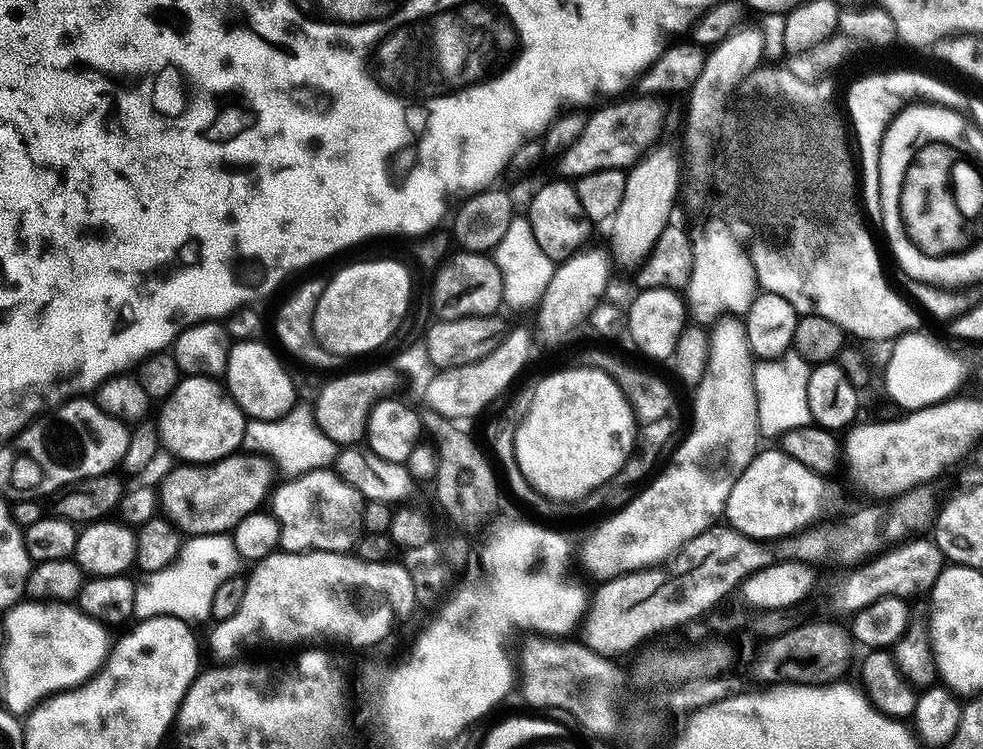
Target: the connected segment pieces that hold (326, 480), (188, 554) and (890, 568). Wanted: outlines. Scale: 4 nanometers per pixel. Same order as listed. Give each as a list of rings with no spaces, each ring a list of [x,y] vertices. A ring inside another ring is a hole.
[[[317,467],[312,472],[302,472],[285,481],[285,484],[280,482],[275,485],[270,497],[270,511],[280,527],[280,548],[285,552],[351,553],[362,535],[360,523],[366,501],[360,492],[347,484],[335,470],[328,468]]]
[[[219,532],[194,536],[185,541],[180,557],[170,567],[149,572],[136,586],[134,594],[134,617],[137,621],[155,616],[173,616],[179,620],[197,622],[208,620],[212,614],[214,594],[226,578],[241,571],[242,561],[231,535]]]
[[[905,539],[897,543],[896,548],[879,554],[847,569],[848,572],[828,592],[828,608],[833,617],[851,618],[860,612],[870,602],[878,602],[878,598],[887,596],[903,596],[916,598],[919,592],[927,593],[934,586],[938,574],[946,567],[942,550],[936,545],[935,539],[912,540]]]

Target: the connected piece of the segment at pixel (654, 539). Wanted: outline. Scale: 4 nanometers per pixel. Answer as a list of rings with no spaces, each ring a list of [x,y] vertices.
[[[728,318],[717,323],[710,335],[712,346],[708,373],[694,388],[696,401],[692,404],[692,429],[684,441],[681,439],[675,445],[676,453],[675,448],[671,453],[672,465],[664,473],[661,471],[651,482],[645,483],[623,507],[616,510],[621,512],[613,511],[613,516],[602,521],[592,532],[592,541],[584,552],[584,564],[603,581],[626,572],[638,572],[642,568],[663,565],[680,551],[682,545],[690,542],[690,538],[713,527],[724,515],[726,498],[730,498],[734,482],[738,482],[742,470],[750,466],[757,454],[756,443],[761,443],[762,437],[758,426],[758,402],[752,381],[754,357],[752,348],[748,345],[746,330],[739,319]]]

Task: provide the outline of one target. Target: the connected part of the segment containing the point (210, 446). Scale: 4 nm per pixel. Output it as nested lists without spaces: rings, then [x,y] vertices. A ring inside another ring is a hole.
[[[184,376],[180,385],[164,399],[159,408],[160,443],[177,456],[177,461],[213,464],[216,460],[241,451],[246,417],[219,379],[210,376]]]

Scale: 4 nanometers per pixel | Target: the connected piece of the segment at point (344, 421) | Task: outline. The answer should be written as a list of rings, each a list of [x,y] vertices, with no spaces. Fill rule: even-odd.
[[[364,368],[361,372],[348,372],[345,376],[336,376],[333,380],[328,380],[320,388],[320,393],[316,396],[316,404],[311,405],[312,413],[316,419],[316,424],[338,446],[356,446],[365,439],[368,431],[368,415],[372,407],[379,400],[389,399],[396,388],[396,372],[392,368]]]

